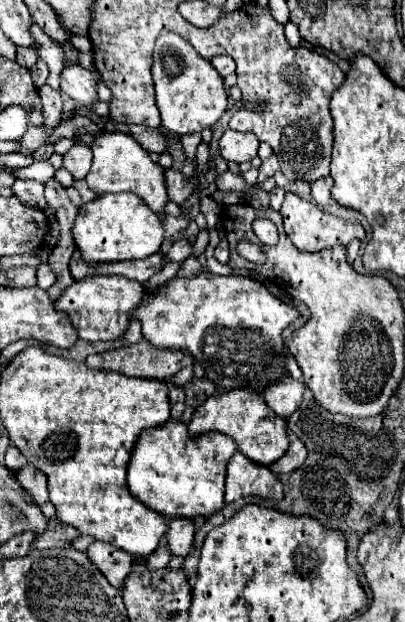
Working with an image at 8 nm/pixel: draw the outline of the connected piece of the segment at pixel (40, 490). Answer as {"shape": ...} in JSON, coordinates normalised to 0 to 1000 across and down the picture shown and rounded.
{"shape":[[[64,746],[59,752],[49,752],[49,759],[40,765],[44,765],[44,775],[59,778],[59,785],[69,785],[69,791],[79,794],[79,801],[99,810],[109,830],[114,833],[133,833],[138,820],[133,820],[133,810],[119,804],[114,765],[94,752],[84,752],[79,746]]]}

